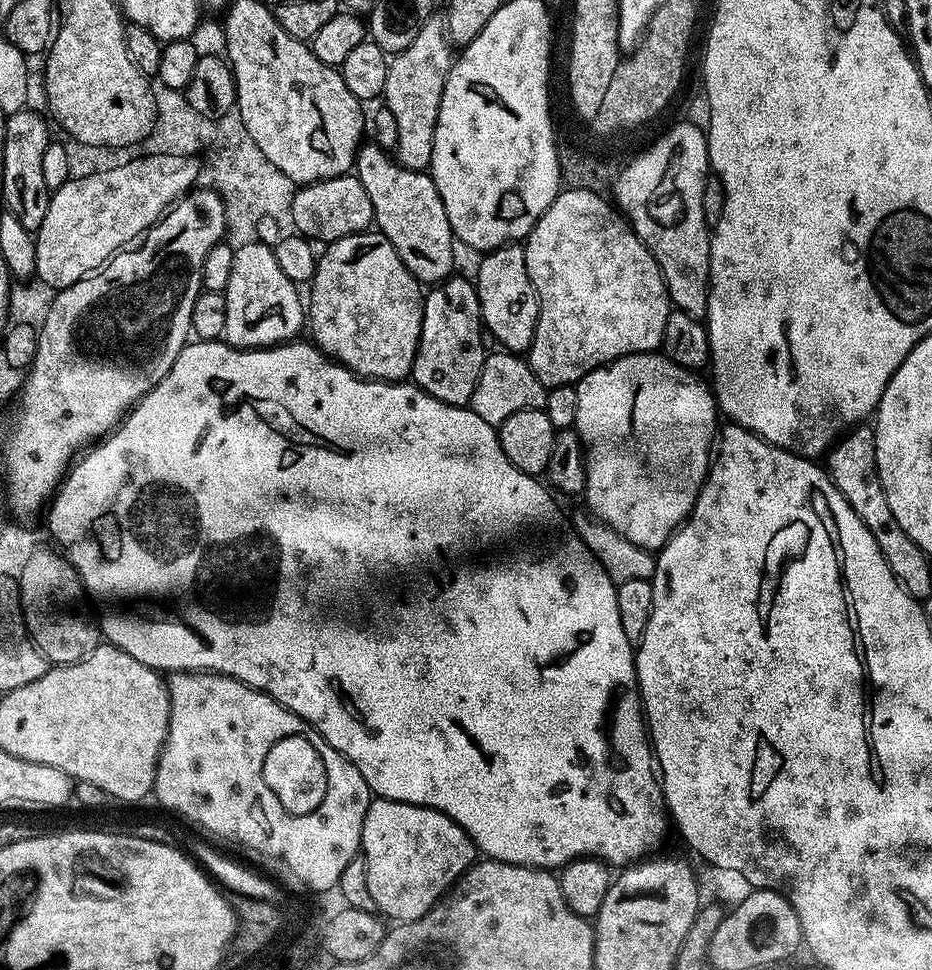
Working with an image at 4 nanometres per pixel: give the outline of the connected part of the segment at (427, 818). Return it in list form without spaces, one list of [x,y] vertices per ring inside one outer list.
[[[373,799],[366,810],[366,822],[362,822],[360,847],[366,872],[366,886],[370,888],[370,898],[377,909],[381,908],[393,922],[407,922],[425,916],[447,893],[448,889],[465,875],[466,863],[460,848],[451,844],[440,833],[442,817],[429,808],[418,808],[393,800]]]

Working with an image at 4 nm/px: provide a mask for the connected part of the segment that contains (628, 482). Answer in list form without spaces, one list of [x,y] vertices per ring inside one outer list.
[[[638,352],[635,356],[620,356],[617,360],[609,360],[588,372],[575,385],[578,394],[576,410],[576,423],[574,431],[579,443],[588,447],[586,452],[586,471],[582,476],[582,496],[588,499],[588,508],[591,515],[601,525],[607,526],[617,535],[624,537],[629,543],[643,550],[653,550],[659,546],[667,545],[674,533],[681,527],[680,524],[692,512],[696,499],[700,496],[700,487],[708,476],[708,463],[712,460],[712,439],[716,436],[716,416],[718,417],[718,405],[711,387],[708,388],[700,380],[695,380],[693,373],[687,368],[679,368],[676,363],[663,354],[656,352]]]

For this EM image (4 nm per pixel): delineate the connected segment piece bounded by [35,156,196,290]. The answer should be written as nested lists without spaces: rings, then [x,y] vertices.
[[[145,157],[132,164],[127,163],[114,171],[104,171],[81,179],[75,185],[70,198],[51,203],[44,225],[38,230],[36,243],[35,275],[55,290],[69,288],[79,280],[101,271],[122,249],[142,232],[147,233],[158,221],[166,206],[182,195],[196,178],[186,170],[175,170],[165,160]]]

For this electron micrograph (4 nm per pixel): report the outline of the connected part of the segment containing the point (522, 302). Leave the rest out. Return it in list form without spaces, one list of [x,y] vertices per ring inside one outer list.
[[[505,246],[495,249],[483,257],[478,280],[478,312],[485,329],[492,331],[497,345],[513,354],[524,354],[532,346],[536,334],[536,319],[540,313],[540,302],[528,277],[524,265],[524,250],[520,246]]]

